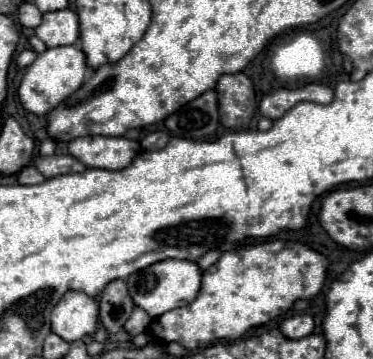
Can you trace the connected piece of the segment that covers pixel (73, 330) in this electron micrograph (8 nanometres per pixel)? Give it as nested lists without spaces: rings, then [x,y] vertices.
[[[70,291],[52,309],[52,331],[68,343],[82,339],[84,335],[94,335],[98,313],[100,307],[94,297],[82,291]]]

